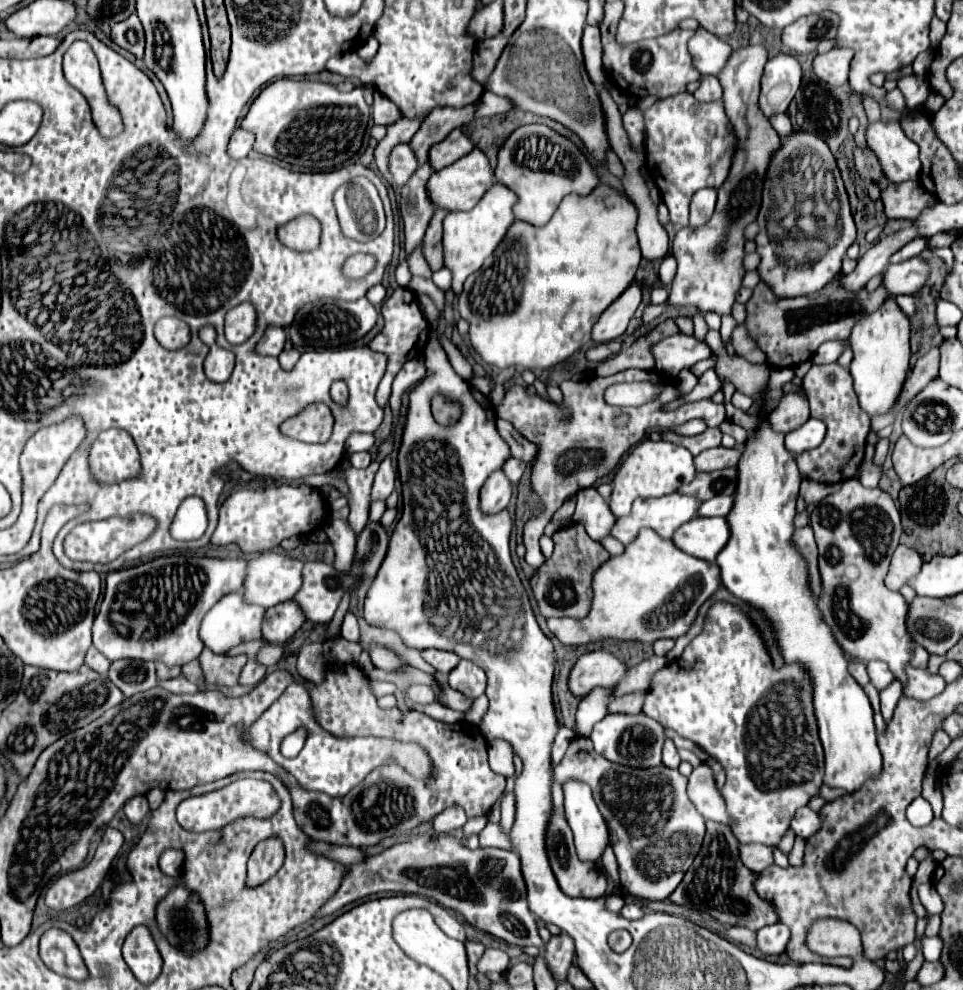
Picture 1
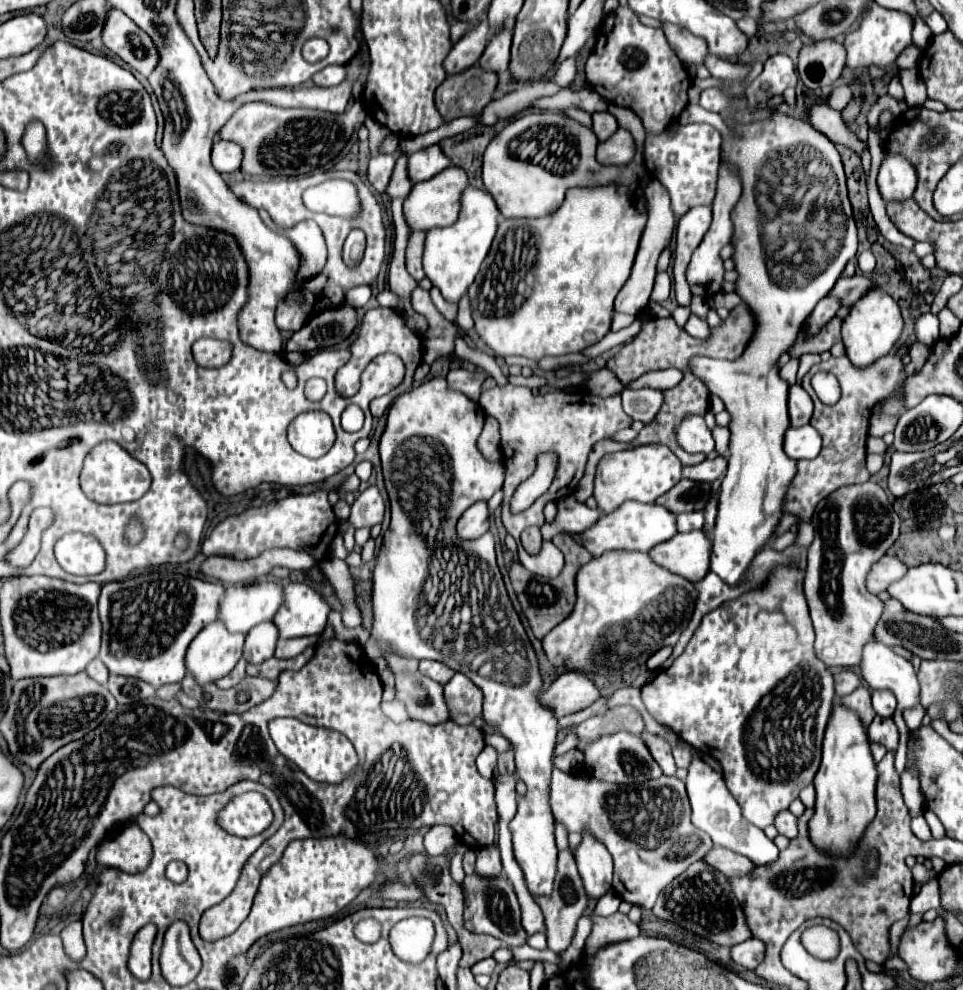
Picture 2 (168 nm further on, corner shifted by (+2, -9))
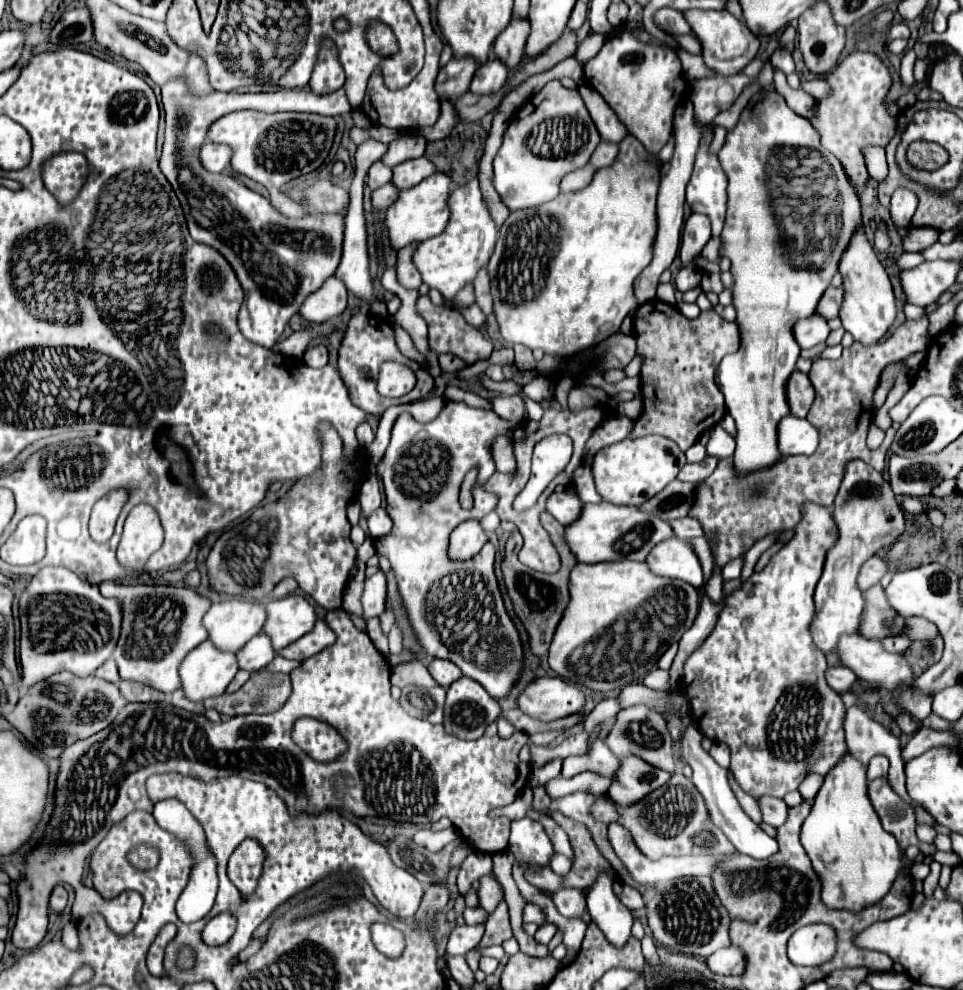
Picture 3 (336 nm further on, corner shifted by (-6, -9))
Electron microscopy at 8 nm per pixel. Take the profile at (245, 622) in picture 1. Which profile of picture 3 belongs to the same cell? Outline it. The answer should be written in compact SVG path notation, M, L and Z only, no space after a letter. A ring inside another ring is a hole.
M205 641L183 659L179 667L181 689L189 701L201 703L221 695L237 669L235 653L223 653L211 641Z

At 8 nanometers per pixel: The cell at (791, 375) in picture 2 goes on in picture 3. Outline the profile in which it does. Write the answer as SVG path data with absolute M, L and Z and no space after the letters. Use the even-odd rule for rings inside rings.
M811 315L803 321L795 323L795 341L799 341L801 349L811 349L817 343L823 343L829 335L829 327L827 321L819 315Z

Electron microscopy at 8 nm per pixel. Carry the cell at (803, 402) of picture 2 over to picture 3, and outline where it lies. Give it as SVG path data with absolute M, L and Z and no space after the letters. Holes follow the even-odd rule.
M795 369L791 381L787 381L787 405L791 405L791 415L805 417L809 413L809 407L813 405L813 399L815 389L811 385L809 375Z

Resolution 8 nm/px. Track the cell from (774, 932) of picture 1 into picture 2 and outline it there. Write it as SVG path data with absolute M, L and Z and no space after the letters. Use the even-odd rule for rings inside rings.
M757 937L747 939L731 949L731 959L745 969L755 969L765 957L765 947L767 945L763 945L763 941L759 941Z

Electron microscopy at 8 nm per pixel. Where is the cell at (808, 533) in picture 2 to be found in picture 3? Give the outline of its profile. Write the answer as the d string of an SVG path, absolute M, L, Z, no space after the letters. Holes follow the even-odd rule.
M803 505L803 521L799 521L799 525L795 527L795 535L791 541L787 541L767 563L767 567L761 573L753 573L741 587L739 591L735 591L731 597L727 597L725 605L723 605L723 613L719 613L719 621L715 625L715 629L711 631L711 635L703 641L703 645L687 659L685 663L685 675L679 683L681 691L685 691L687 699L689 699L689 707L691 707L691 715L693 715L693 723L699 727L699 731L719 743L727 743L731 749L731 771L737 779L737 783L741 785L743 791L747 791L751 797L761 797L761 795L771 795L771 797L785 797L785 793L795 791L799 787L799 783L805 779L807 773L819 773L819 775L827 775L833 765L847 753L847 745L845 745L845 731L843 731L843 717L845 717L845 707L841 701L841 695L837 691L833 691L827 681L825 681L825 669L827 669L827 661L825 655L819 653L819 649L815 649L815 643L811 639L809 633L809 623L811 617L815 615L815 605L813 605L813 591L815 585L823 573L823 557L827 555L827 549L835 545L835 521L831 521L831 509L829 507L821 507L821 505Z

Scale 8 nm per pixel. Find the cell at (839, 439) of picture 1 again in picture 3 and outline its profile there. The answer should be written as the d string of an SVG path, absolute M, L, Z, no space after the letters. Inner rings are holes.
M923 315L921 319L915 321L905 321L903 325L899 325L887 339L879 341L879 345L859 345L853 343L849 349L843 349L843 355L837 361L831 359L817 359L809 371L809 379L813 381L813 387L817 391L815 403L807 413L807 421L813 423L813 427L819 431L819 447L811 457L783 457L783 461L779 461L779 465L771 465L771 469L765 469L765 473L757 479L755 473L745 473L741 475L743 479L739 481L739 473L735 473L735 467L729 459L721 459L715 473L711 473L711 477L707 477L707 481L701 481L699 485L695 485L695 505L691 505L691 517L699 521L699 525L705 531L705 537L711 541L711 549L713 549L713 559L719 567L725 565L725 561L733 561L735 557L739 557L739 553L745 553L747 549L751 549L751 545L769 535L769 533L781 533L781 531L789 531L795 529L795 525L801 519L801 505L807 501L831 507L835 493L839 491L843 473L845 473L845 463L851 459L863 459L865 463L871 463L873 451L867 447L865 439L867 439L867 429L873 421L873 393L879 385L879 375L881 371L899 359L905 359L907 355L911 355L913 351L925 351L929 347L929 339L927 339L927 327L929 321ZM759 481L767 481L767 491L761 497L751 497L751 487L755 487Z

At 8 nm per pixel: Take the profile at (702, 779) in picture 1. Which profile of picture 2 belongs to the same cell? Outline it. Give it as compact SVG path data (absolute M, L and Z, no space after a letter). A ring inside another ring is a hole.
M693 759L685 783L687 783L687 795L691 801L691 809L693 809L691 821L695 827L705 831L713 839L715 845L741 853L741 855L749 857L755 865L769 865L771 861L779 859L777 845L759 827L755 827L743 819L739 803L733 799L733 795L725 787L721 773L713 771L705 761Z

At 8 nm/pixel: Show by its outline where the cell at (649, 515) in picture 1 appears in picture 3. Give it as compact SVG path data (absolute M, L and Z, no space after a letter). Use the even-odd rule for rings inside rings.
M607 501L597 505L583 503L583 513L565 527L563 539L567 541L571 553L579 563L599 563L599 561L643 561L647 553L661 541L673 537L673 529L667 521L649 517L639 507L619 507Z

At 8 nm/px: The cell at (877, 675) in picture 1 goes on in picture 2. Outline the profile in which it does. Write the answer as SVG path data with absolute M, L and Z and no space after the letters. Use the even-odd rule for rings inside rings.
M881 689L881 691L873 691L871 697L873 697L873 709L877 715L881 715L881 717L893 715L895 705L897 705L893 693L887 693L887 689Z

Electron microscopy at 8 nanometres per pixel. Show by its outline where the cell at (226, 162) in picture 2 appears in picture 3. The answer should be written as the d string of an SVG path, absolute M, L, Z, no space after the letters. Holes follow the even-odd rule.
M205 141L203 149L199 151L199 161L203 161L203 167L209 173L221 173L229 167L231 149L227 145L217 145L217 143Z

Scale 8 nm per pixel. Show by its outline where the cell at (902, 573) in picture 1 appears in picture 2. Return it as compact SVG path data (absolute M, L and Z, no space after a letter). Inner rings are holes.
M885 555L881 561L877 561L867 577L867 589L871 593L881 593L887 589L887 585L899 581L907 573L907 565L899 561L897 557Z

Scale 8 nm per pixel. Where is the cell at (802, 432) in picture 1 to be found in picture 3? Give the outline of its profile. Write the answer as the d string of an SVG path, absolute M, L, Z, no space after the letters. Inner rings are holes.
M785 417L779 423L779 453L783 455L811 455L819 445L819 433L807 419Z

